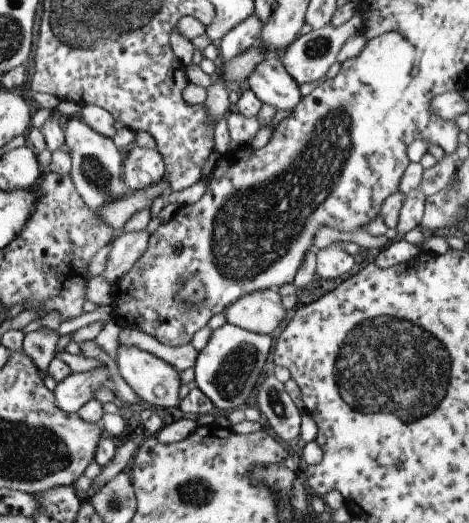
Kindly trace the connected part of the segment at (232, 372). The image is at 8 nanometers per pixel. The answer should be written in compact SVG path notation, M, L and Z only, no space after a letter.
M226 322L212 331L205 348L197 353L194 367L197 388L219 409L244 406L259 379L259 373L267 361L271 347L273 341L269 334L250 332Z

